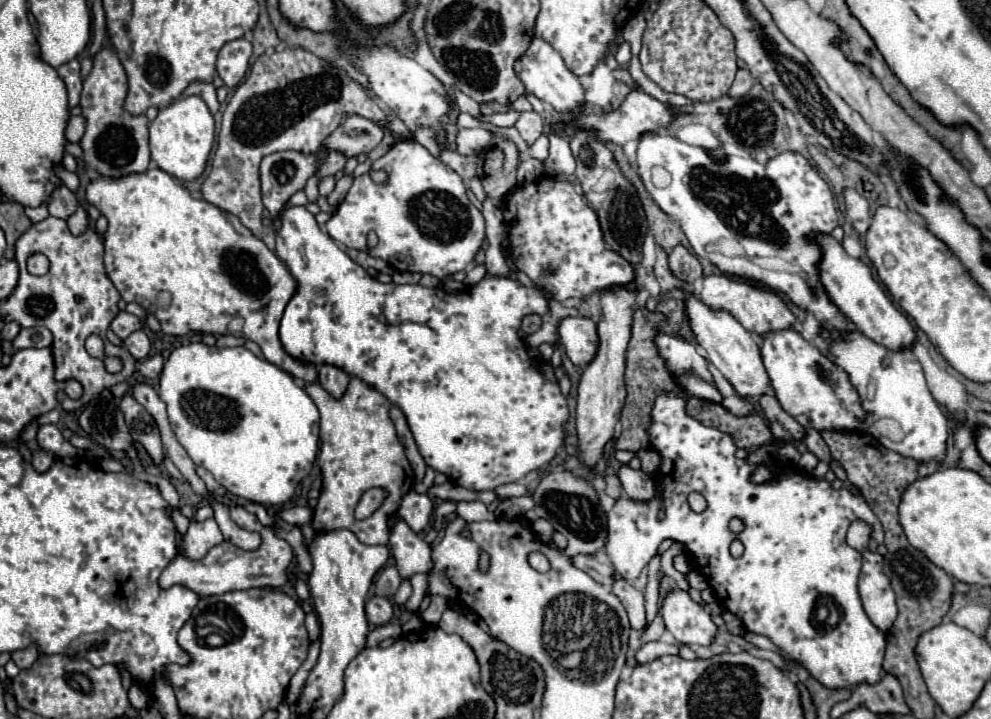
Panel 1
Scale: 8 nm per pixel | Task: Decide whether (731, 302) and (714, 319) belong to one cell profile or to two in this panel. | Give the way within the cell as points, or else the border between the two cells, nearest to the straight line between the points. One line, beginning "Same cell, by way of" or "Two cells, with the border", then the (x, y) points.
Two cells, with the border (697, 294), (706, 306), (709, 306), (712, 310), (730, 312), (748, 332), (753, 333), (753, 335), (759, 338)

